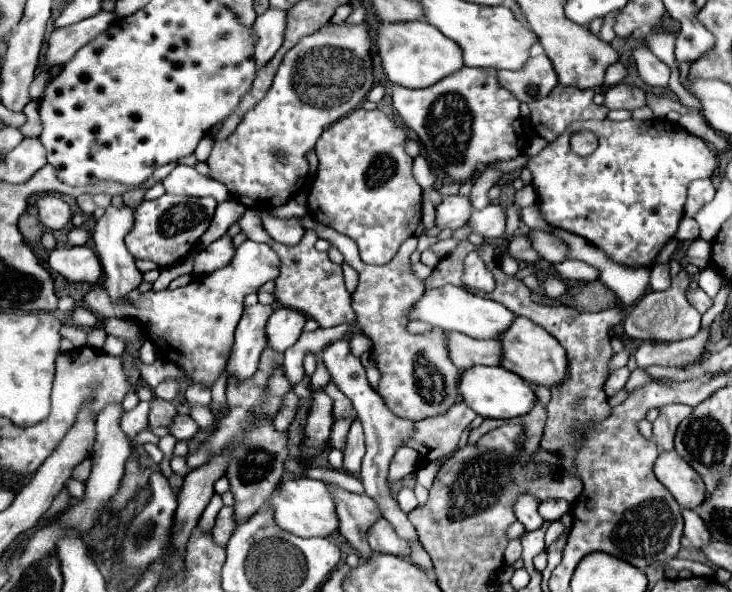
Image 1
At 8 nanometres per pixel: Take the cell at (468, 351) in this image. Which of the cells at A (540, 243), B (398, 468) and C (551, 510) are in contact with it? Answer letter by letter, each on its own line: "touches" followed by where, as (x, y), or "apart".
A: apart
B: apart
C: apart

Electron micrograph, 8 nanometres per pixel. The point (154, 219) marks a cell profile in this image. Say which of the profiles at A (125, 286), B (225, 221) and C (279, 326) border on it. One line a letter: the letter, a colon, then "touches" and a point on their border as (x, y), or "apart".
A: touches (126, 236)
B: touches (209, 225)
C: apart

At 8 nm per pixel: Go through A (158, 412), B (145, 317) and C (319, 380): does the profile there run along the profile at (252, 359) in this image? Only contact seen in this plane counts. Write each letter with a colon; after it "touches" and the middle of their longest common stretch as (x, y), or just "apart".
A: apart
B: touches (233, 338)
C: apart

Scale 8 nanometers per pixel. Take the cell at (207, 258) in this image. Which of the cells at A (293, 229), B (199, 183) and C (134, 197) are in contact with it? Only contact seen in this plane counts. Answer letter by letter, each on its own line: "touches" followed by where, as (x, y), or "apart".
A: apart
B: apart
C: apart

